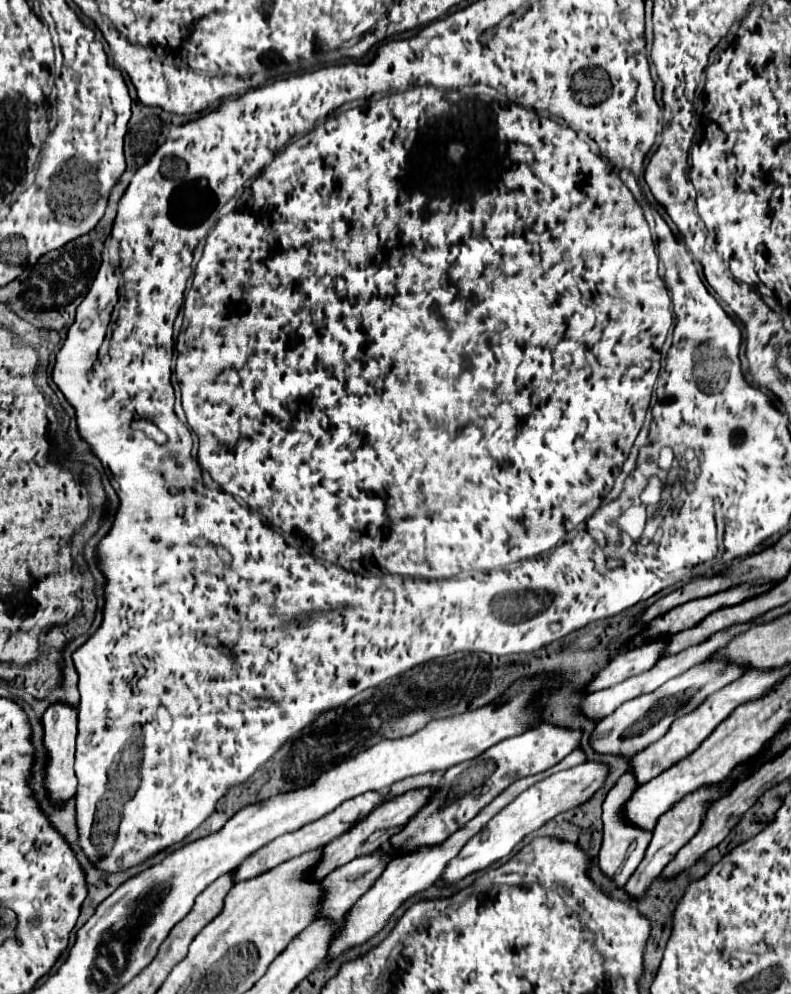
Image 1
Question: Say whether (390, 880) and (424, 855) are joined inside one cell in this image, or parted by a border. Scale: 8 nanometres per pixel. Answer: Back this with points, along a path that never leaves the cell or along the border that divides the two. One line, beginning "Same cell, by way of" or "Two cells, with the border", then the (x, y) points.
Same cell, by way of (402, 877)

